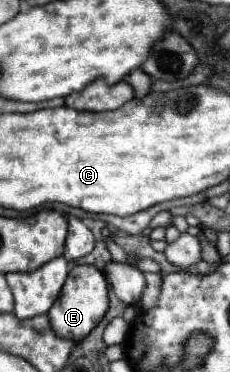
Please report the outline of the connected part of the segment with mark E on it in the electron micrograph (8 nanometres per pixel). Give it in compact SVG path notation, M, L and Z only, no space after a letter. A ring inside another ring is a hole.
M75 266L67 276L59 300L55 300L55 304L49 310L49 322L59 338L81 342L103 320L107 308L109 308L109 296L103 272L97 270L95 266Z

